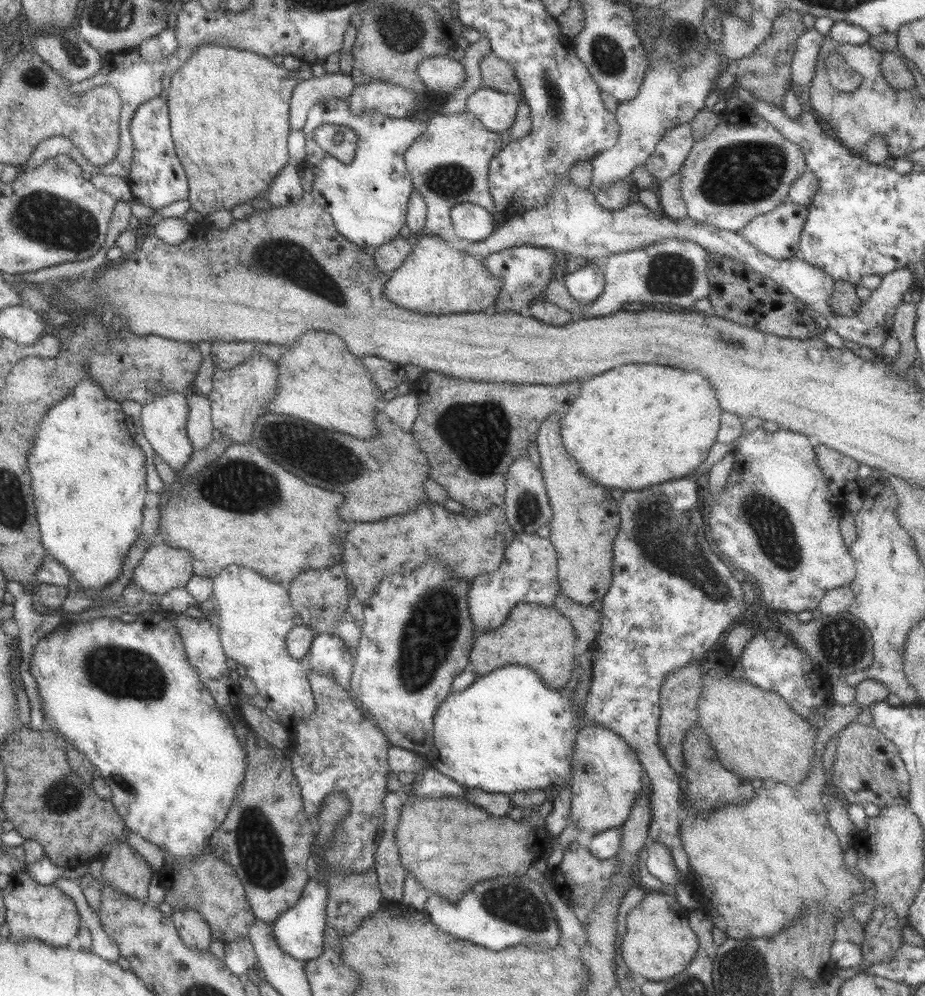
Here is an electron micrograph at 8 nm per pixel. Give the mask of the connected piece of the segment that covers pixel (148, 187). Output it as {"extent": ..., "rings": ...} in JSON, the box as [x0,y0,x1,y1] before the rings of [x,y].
{"extent":[127,95,188,210],"rings":[[[157,95],[142,102],[132,114],[129,130],[133,154],[127,180],[134,201],[159,210],[175,200],[185,200],[188,182],[171,139],[166,100]]]}

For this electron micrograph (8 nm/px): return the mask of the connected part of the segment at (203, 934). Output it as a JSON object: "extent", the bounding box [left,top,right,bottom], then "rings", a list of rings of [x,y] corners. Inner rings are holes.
{"extent":[170,907,212,950],"rings":[[[183,907],[172,911],[170,918],[177,929],[181,943],[187,949],[209,950],[212,934],[210,933],[209,925],[201,914]]]}

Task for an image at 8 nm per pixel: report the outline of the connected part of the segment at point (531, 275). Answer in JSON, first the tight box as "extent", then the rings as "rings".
{"extent":[481,245,555,313],"rings":[[[533,245],[507,247],[481,258],[483,268],[501,281],[500,291],[495,297],[491,309],[494,312],[523,313],[532,298],[545,290],[553,279],[555,251]]]}

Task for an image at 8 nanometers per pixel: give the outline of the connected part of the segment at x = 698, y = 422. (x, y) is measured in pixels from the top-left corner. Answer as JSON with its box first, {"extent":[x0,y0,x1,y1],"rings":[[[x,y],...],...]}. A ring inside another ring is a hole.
{"extent":[559,364,722,490],"rings":[[[623,364],[615,366],[607,372],[594,375],[581,382],[581,389],[578,396],[571,402],[571,407],[559,421],[560,437],[565,452],[577,462],[581,473],[593,482],[609,489],[619,488],[619,490],[643,490],[645,486],[661,484],[667,480],[675,480],[681,476],[687,476],[695,466],[699,466],[706,459],[707,452],[711,445],[716,441],[716,434],[719,430],[719,419],[722,410],[719,408],[715,392],[706,378],[695,372],[685,372],[669,366],[660,366],[657,364]]]}

